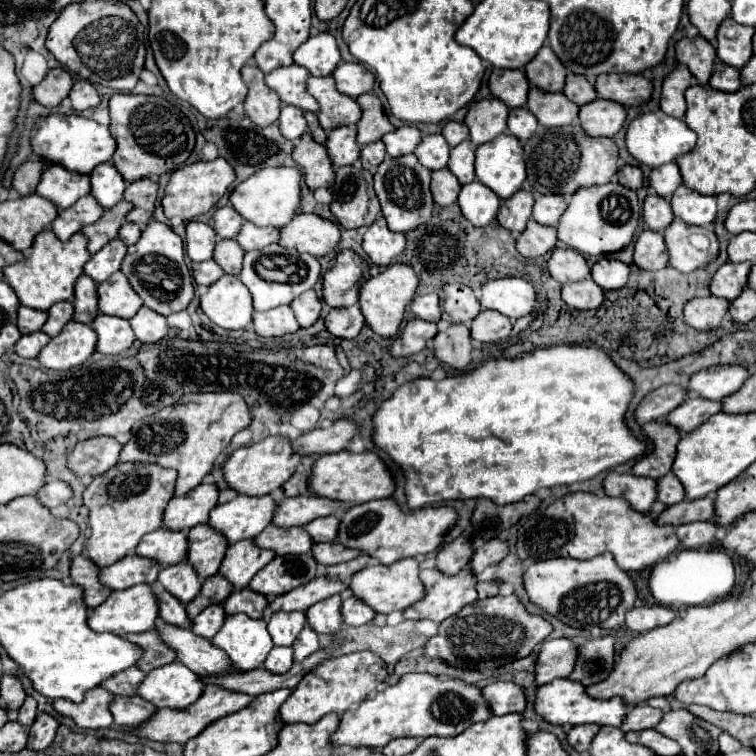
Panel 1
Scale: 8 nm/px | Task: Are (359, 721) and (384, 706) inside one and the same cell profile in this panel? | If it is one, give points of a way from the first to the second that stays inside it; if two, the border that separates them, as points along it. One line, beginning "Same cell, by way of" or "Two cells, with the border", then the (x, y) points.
Same cell, by way of (373, 712)

